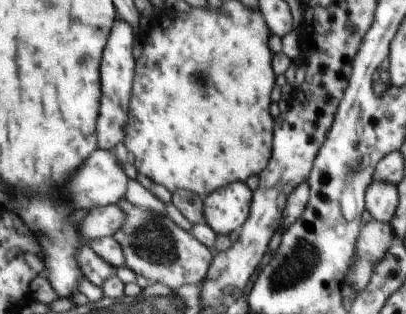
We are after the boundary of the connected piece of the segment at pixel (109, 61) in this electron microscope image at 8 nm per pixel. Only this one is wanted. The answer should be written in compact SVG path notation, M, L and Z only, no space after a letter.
M118 18L110 33L110 45L106 45L106 53L102 53L102 121L98 121L98 150L112 150L118 141L125 137L125 125L128 121L128 101L130 101L130 83L132 83L132 35L133 26Z

